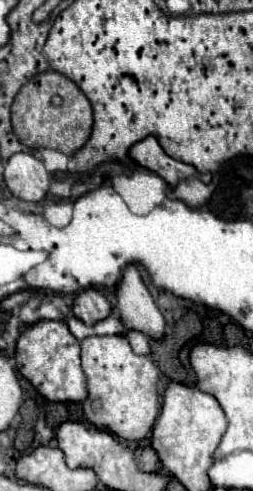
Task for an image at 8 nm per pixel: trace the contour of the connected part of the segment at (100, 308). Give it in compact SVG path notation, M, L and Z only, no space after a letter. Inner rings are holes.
M96 288L84 290L82 294L78 294L78 298L74 302L74 316L78 320L82 320L86 326L94 326L96 322L108 318L110 310L112 310L110 302Z

